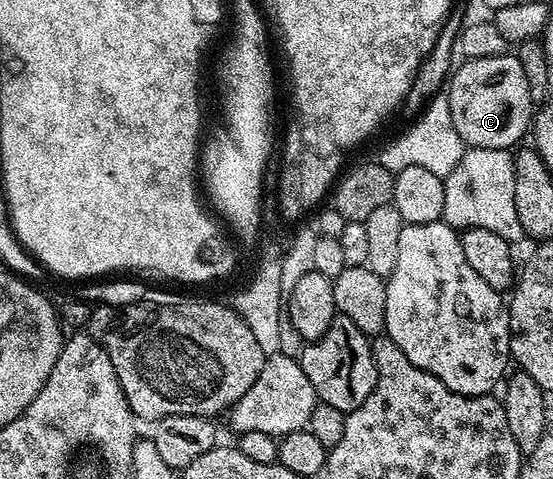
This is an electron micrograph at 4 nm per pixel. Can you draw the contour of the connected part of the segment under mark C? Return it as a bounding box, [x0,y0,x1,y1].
[445,51,533,150]

